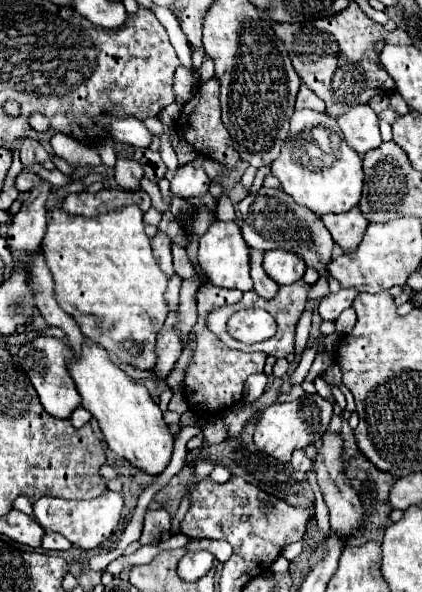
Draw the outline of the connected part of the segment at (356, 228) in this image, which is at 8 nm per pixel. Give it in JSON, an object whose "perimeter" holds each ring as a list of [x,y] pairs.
{"perimeter":[[[357,206],[355,210],[349,210],[343,214],[321,214],[319,220],[327,226],[333,240],[343,248],[343,252],[355,250],[355,246],[361,242],[365,228],[369,224]]]}

